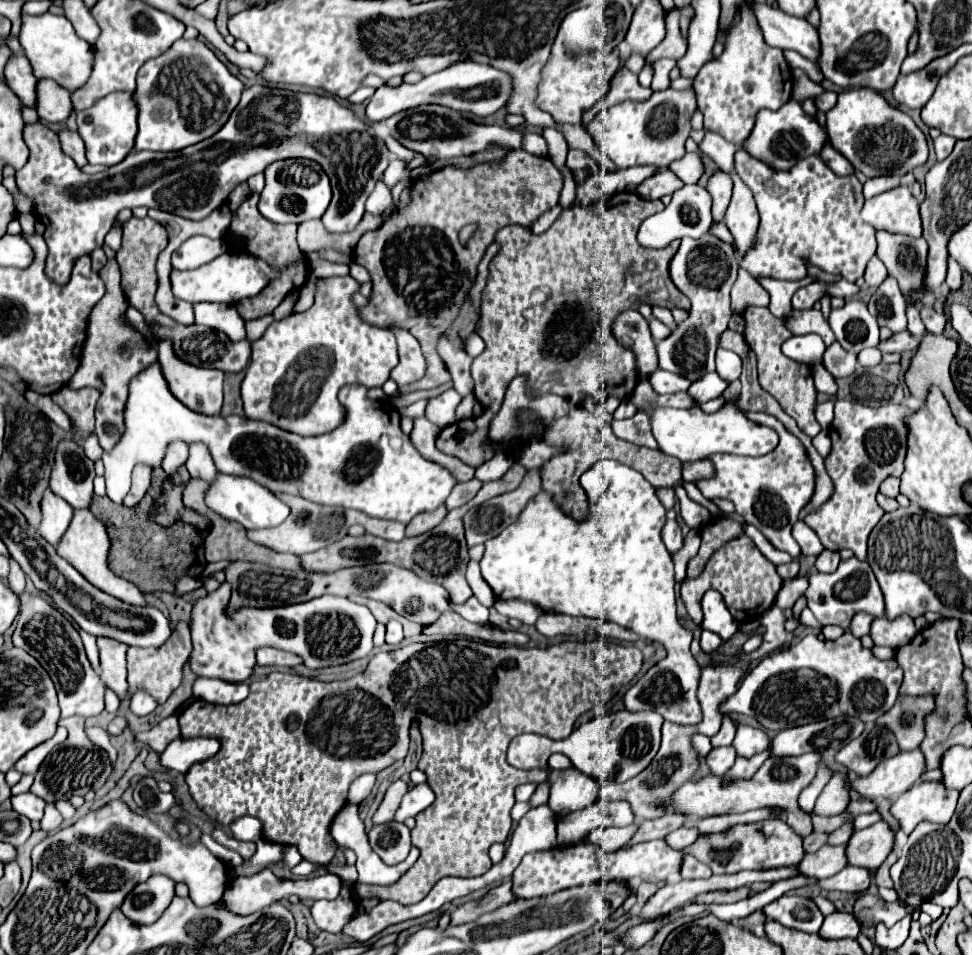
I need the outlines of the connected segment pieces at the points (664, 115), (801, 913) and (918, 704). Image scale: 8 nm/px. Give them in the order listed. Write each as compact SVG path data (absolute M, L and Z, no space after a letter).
M662 90L654 92L644 102L620 102L612 108L596 114L596 118L586 126L588 134L594 138L602 154L606 154L618 168L646 166L654 164L658 168L668 168L672 160L684 156L684 140L690 134L690 116L696 110L696 96L688 90Z
M780 896L764 908L764 914L786 928L802 932L818 932L824 920L824 914L818 910L814 900L802 896Z
M898 696L896 704L884 712L876 724L888 728L902 750L916 748L924 740L924 718L936 708L934 696Z

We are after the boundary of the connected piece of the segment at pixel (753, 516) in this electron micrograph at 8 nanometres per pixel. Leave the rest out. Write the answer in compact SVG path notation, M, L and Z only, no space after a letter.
M762 412L744 414L756 424L774 428L780 436L778 446L762 458L742 458L732 454L708 456L708 460L714 464L714 476L702 478L695 484L706 498L728 498L730 502L734 502L736 512L746 520L746 524L756 526L778 550L784 550L792 558L796 558L798 544L794 542L790 530L792 524L798 520L798 512L804 508L814 492L814 470L800 440L792 436L774 416Z

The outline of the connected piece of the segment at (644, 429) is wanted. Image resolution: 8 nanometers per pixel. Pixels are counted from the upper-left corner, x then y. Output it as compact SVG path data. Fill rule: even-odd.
M636 412L636 416L632 416L628 420L612 420L612 430L618 438L628 440L632 444L646 446L652 450L658 448L652 432L648 428L648 418L642 412Z

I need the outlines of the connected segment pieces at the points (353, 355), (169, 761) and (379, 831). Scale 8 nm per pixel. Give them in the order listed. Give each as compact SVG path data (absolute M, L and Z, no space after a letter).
M352 276L316 278L316 296L312 308L272 322L266 332L252 342L252 356L242 382L244 414L248 418L264 420L300 436L320 436L332 432L346 418L346 408L336 398L342 386L362 384L372 388L382 386L390 378L392 368L398 364L396 338L388 328L378 328L360 320L358 308L350 300L358 288L360 284Z
M176 738L160 754L160 762L184 774L196 760L206 760L208 756L214 756L218 748L220 744L214 738L196 738L196 740Z
M388 822L380 826L372 826L368 832L368 840L372 850L382 858L386 864L398 864L402 862L410 848L410 830L400 822Z

